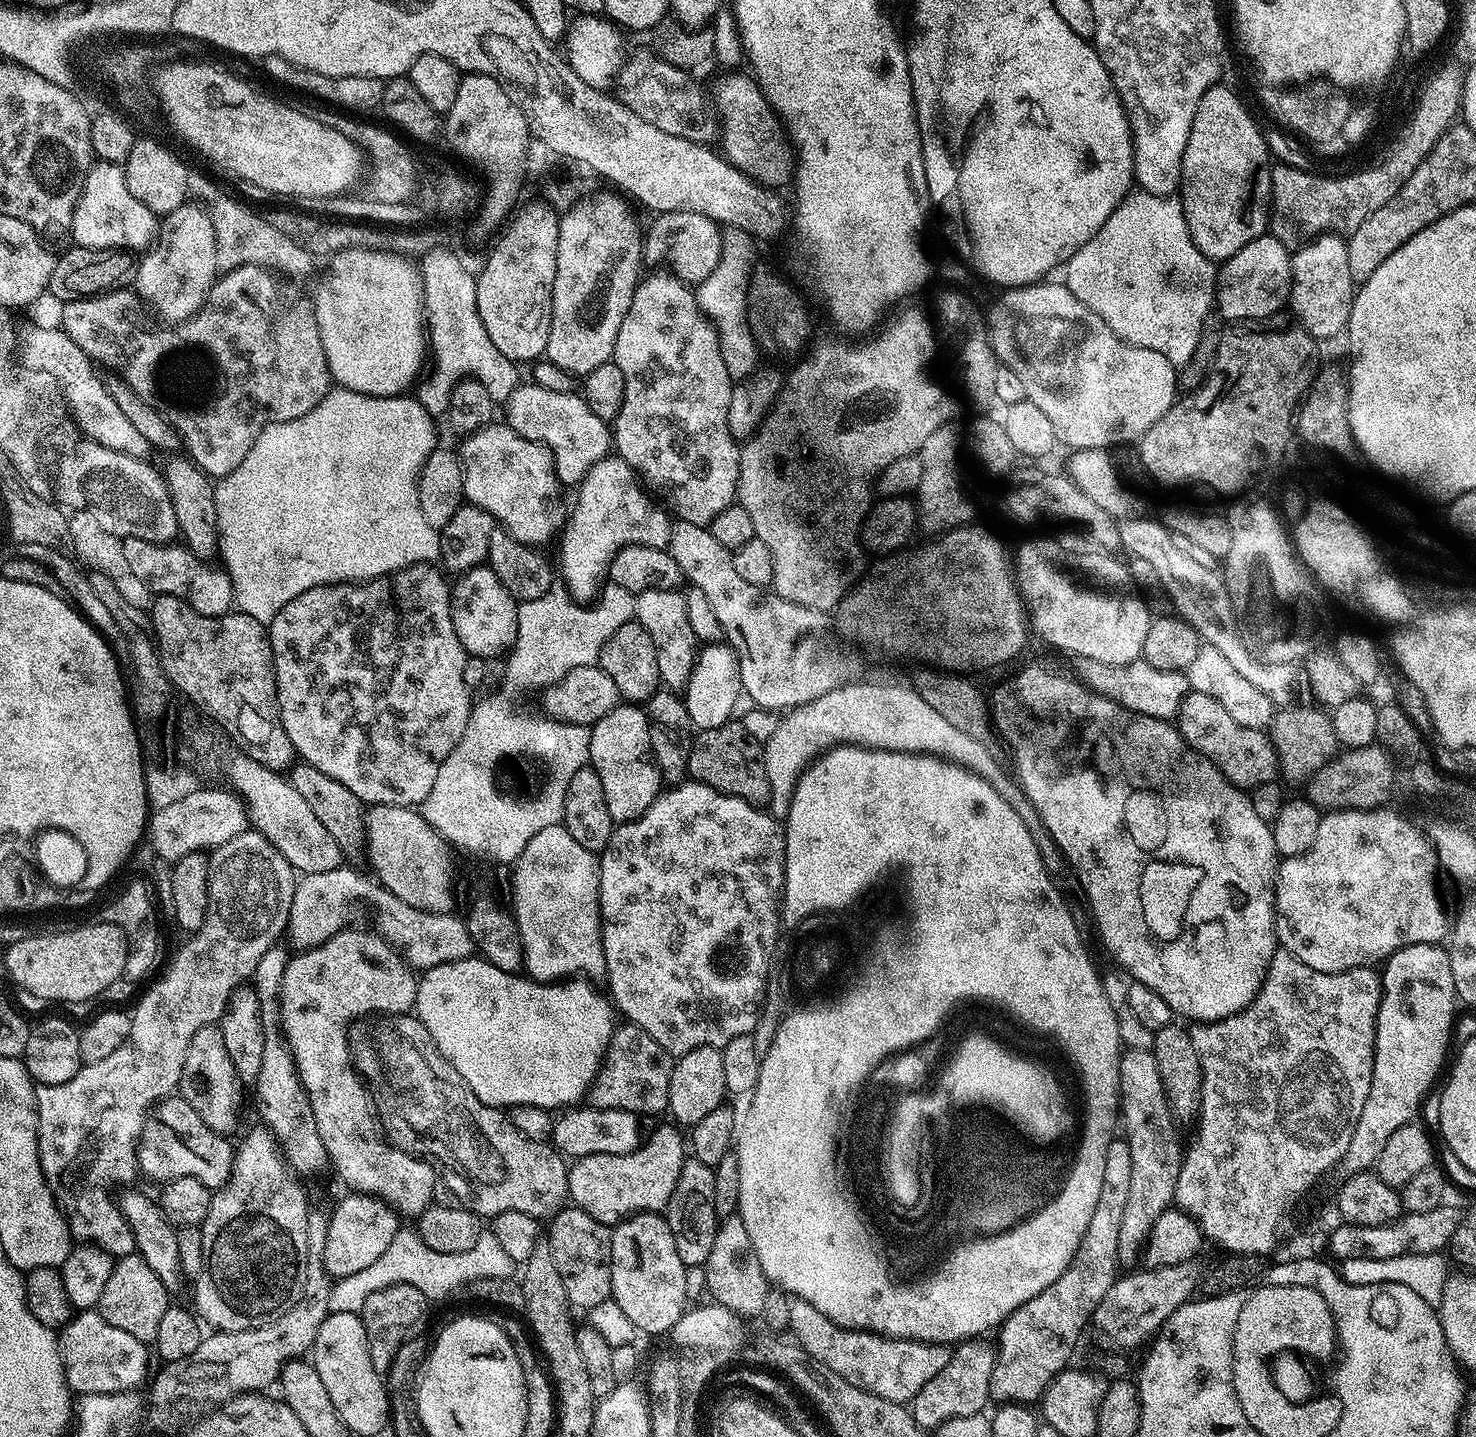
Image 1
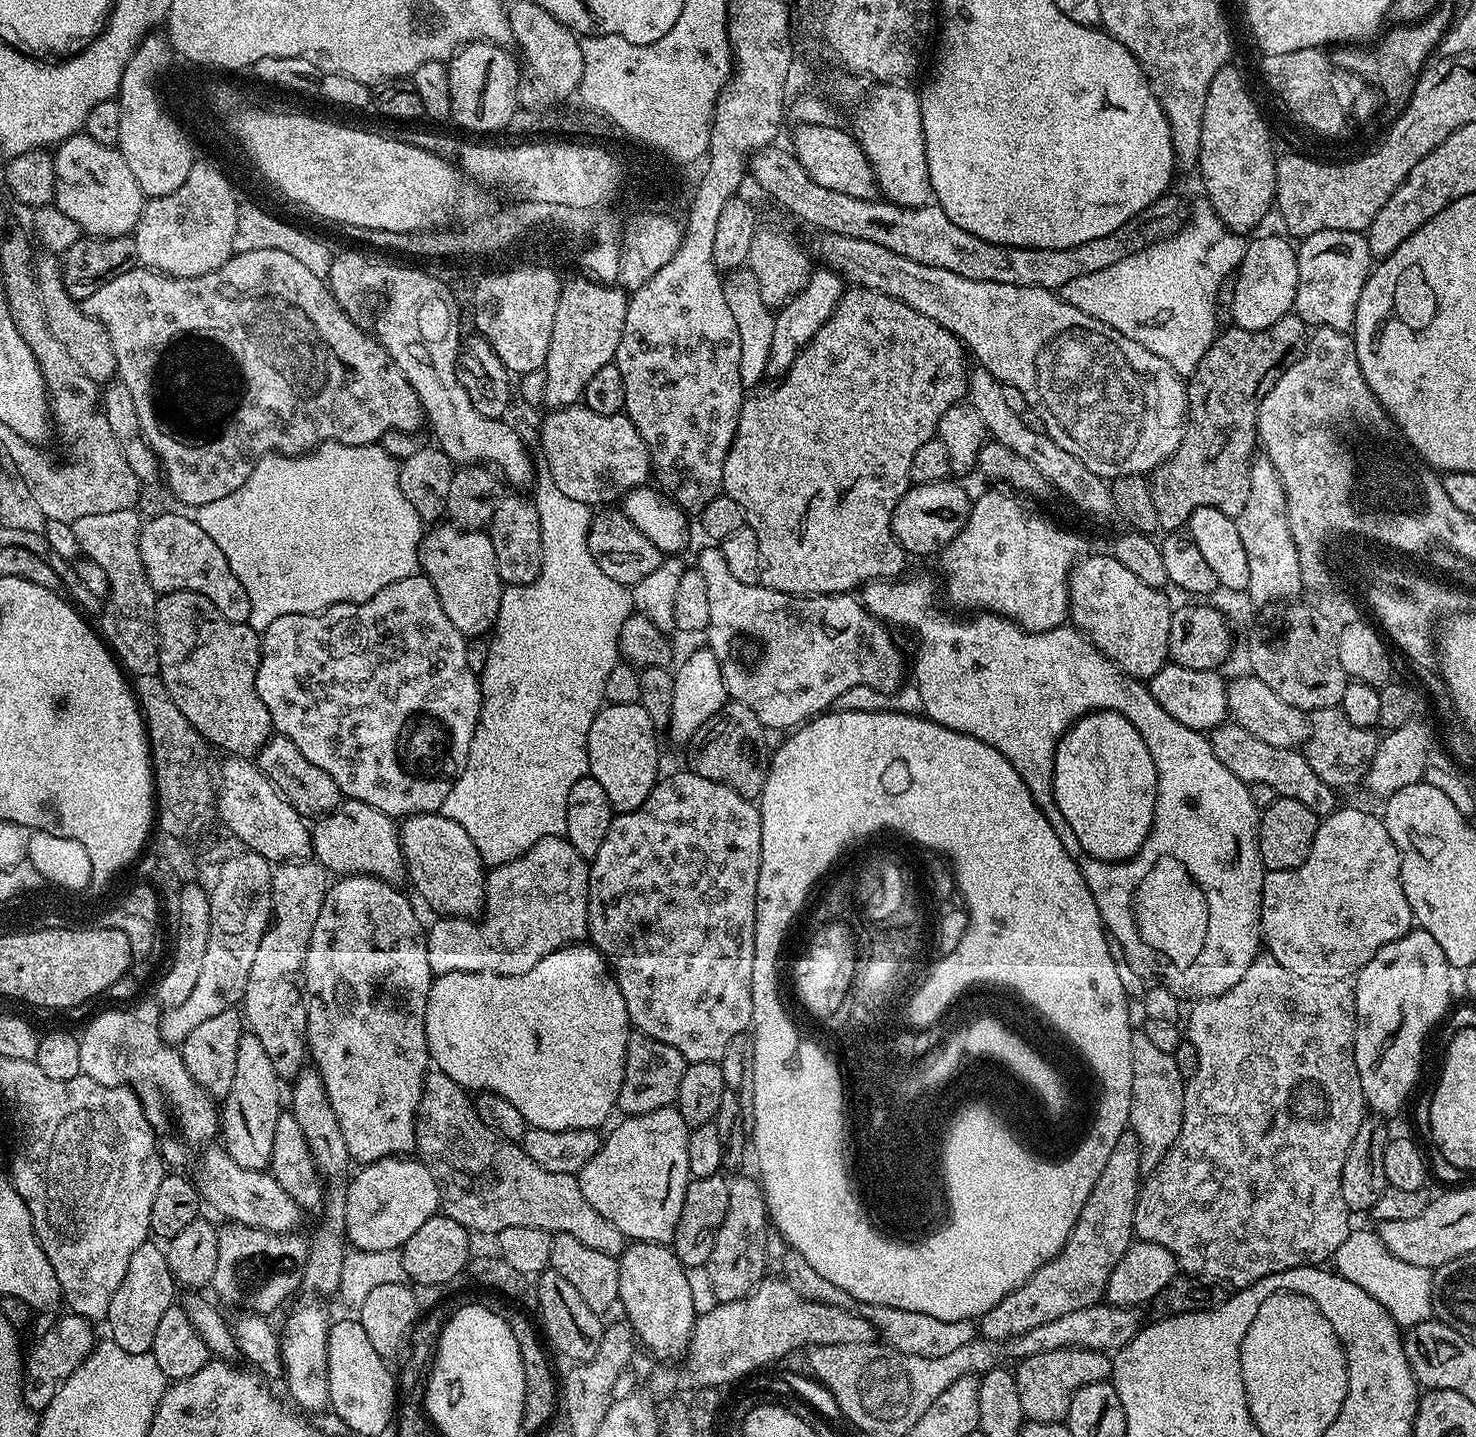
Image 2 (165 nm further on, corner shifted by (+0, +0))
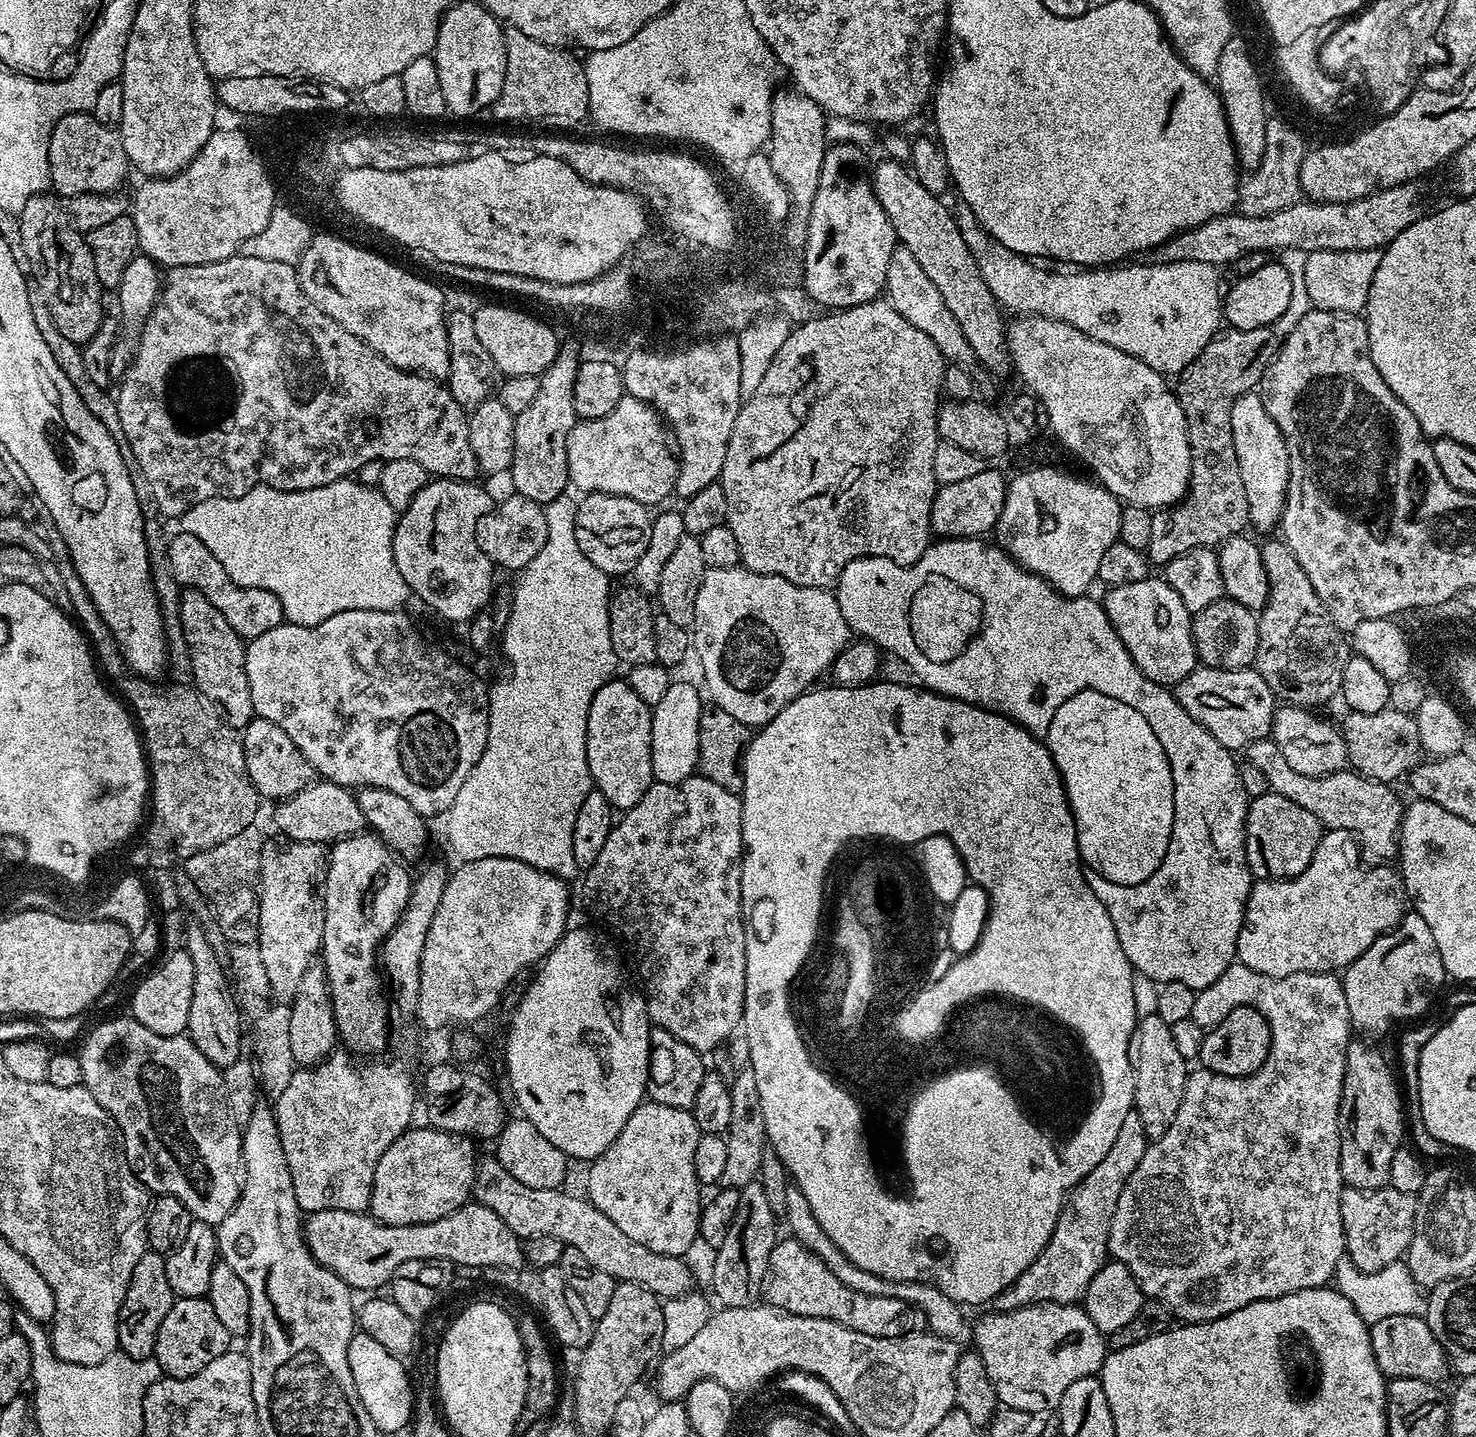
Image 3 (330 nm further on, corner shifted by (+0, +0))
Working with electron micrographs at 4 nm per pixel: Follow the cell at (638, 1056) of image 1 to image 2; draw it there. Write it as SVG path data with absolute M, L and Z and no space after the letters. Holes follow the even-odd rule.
M633 1031L626 1042L626 1070L622 1078L622 1090L618 1094L617 1109L625 1117L645 1116L654 1110L662 1110L676 1104L676 1095L682 1082L682 1074L686 1061L674 1046L666 1046L666 1042L658 1042L658 1038L650 1038L644 1032Z

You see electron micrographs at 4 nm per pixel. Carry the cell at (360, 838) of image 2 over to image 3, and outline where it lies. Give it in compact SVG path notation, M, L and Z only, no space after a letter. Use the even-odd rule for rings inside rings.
M317 782L298 790L289 800L281 800L276 808L276 832L298 842L331 845L346 836L355 836L365 827L362 810L358 810L355 795L340 784Z

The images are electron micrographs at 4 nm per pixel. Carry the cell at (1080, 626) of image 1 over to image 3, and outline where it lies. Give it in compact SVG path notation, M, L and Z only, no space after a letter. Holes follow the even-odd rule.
M1149 578L1142 582L1126 582L1122 586L1111 586L1102 596L1102 603L1118 638L1126 646L1130 658L1154 682L1165 686L1175 686L1182 678L1186 678L1198 666L1196 647L1192 641L1193 613L1186 610L1182 598L1174 594L1172 587L1162 578Z

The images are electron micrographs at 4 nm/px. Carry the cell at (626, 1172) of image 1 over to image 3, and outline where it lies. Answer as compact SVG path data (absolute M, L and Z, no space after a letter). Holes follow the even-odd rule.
M651 1102L639 1104L634 1110L634 1114L630 1114L630 1122L626 1122L626 1126L622 1126L622 1134L618 1134L618 1138L614 1138L614 1142L610 1142L608 1149L597 1160L591 1161L587 1165L587 1199L591 1200L598 1210L602 1210L602 1214L606 1214L606 1218L610 1218L610 1222L614 1222L614 1226L618 1226L618 1230L622 1230L622 1234L626 1234L626 1238L630 1238L634 1242L642 1242L642 1246L646 1246L646 1250L654 1250L654 1254L687 1257L689 1255L687 1252L691 1250L692 1243L697 1243L700 1234L700 1209L702 1207L700 1191L702 1191L702 1185L700 1179L694 1174L694 1150L698 1147L700 1135L702 1133L698 1122L693 1118L689 1109L662 1106Z

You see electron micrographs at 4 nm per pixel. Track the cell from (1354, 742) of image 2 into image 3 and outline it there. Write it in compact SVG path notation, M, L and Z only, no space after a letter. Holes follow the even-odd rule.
M1391 706L1378 714L1362 714L1349 711L1342 723L1344 741L1348 751L1348 764L1361 776L1391 785L1392 780L1407 777L1408 773L1421 763L1422 749L1419 742L1419 728L1415 719L1407 712L1399 712Z

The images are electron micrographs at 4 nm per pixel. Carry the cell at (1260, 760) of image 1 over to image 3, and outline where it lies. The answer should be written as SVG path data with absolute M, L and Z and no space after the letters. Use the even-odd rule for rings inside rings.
M1271 738L1255 740L1253 744L1248 745L1246 759L1254 762L1254 766L1259 766L1262 769L1262 774L1266 774L1268 787L1271 791L1282 794L1282 798L1290 798L1290 802L1298 802L1298 806L1303 806L1305 810L1310 810L1310 814L1314 814L1314 818L1318 818L1325 829L1341 828L1347 832L1358 834L1358 840L1362 845L1363 851L1367 855L1369 852L1376 859L1373 861L1392 862L1397 859L1400 820L1404 816L1405 805L1403 803L1400 804L1399 798L1396 797L1395 787L1361 776L1355 770L1335 772L1329 776L1298 774L1298 770L1294 770L1286 763L1282 750L1278 750L1278 746Z

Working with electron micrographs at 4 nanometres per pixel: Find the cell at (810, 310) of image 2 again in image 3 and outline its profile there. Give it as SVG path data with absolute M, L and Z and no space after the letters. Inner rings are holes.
M856 144L825 147L822 174L818 178L818 194L814 194L812 209L808 215L808 241L803 246L805 274L802 279L806 295L824 310L858 306L862 302L877 299L884 292L890 254L894 254L898 241L894 226L890 226L890 218L886 218L886 210L882 210L872 189L872 181L866 175L869 168L870 160L868 164L863 150Z

